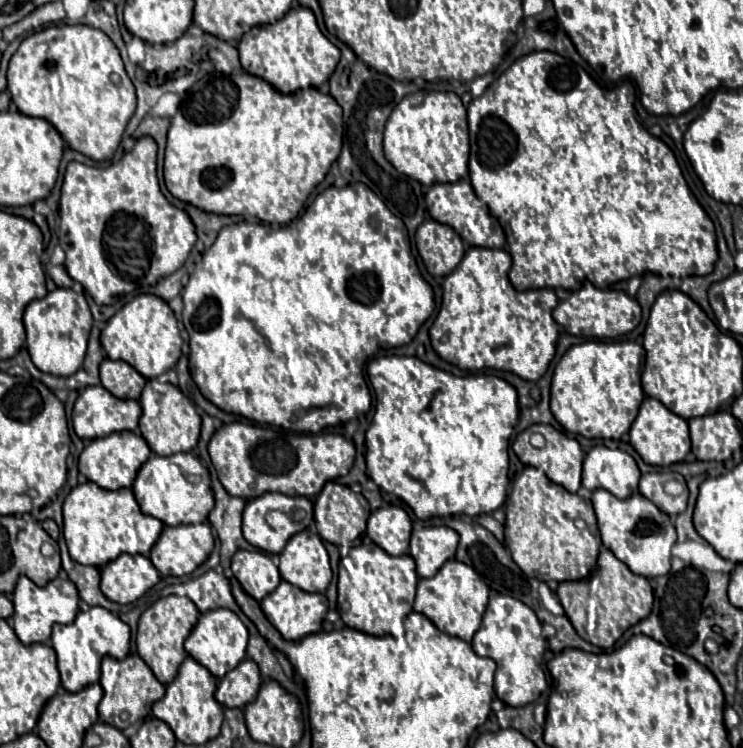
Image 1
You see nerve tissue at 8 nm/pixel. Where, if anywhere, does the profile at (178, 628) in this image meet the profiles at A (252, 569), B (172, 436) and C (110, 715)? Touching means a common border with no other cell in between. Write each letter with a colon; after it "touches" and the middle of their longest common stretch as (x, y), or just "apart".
A: apart
B: apart
C: touches (150, 669)

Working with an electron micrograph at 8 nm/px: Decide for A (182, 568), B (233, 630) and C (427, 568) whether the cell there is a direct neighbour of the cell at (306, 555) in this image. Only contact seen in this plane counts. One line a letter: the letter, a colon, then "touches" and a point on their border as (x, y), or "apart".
A: apart
B: apart
C: apart

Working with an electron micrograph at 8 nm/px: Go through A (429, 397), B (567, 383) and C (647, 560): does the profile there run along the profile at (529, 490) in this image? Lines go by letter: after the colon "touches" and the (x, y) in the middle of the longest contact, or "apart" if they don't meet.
A: touches (508, 493)
B: apart
C: touches (596, 519)

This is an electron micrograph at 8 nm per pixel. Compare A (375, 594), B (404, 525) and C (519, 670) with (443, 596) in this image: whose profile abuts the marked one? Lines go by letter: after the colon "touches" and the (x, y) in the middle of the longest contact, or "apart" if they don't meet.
A: touches (415, 594)
B: apart
C: touches (481, 617)

